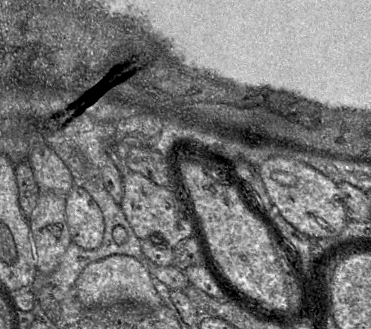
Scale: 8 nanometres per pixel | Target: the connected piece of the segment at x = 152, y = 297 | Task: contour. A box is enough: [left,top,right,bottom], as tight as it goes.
[75,255,164,308]

